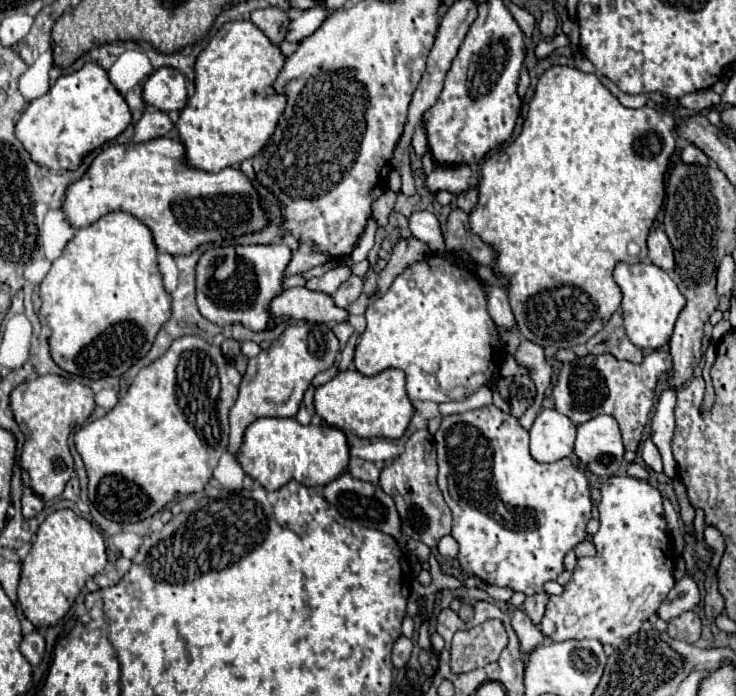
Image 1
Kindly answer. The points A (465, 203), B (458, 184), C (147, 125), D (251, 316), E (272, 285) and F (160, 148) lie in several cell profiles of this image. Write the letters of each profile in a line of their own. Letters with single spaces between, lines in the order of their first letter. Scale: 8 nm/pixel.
A
B
C
D E
F

